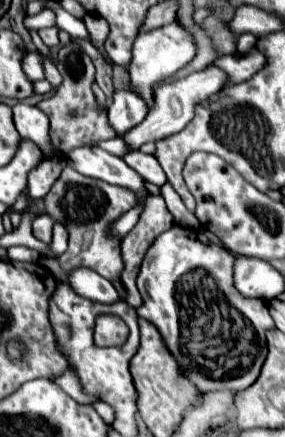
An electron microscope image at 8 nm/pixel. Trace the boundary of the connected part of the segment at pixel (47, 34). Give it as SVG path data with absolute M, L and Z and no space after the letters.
M58 26L40 30L38 34L40 34L40 38L42 38L42 42L44 42L46 46L50 46L50 48L52 48L52 46L58 46Z

